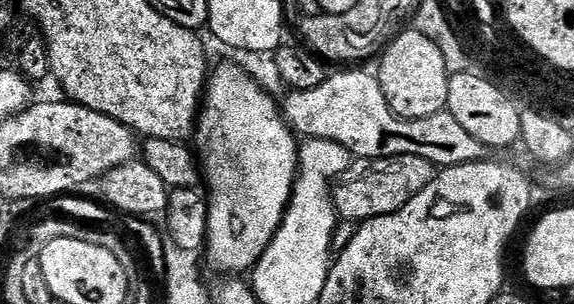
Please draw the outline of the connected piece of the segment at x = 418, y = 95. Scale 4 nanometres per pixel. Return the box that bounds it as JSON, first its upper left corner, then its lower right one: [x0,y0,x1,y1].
[379,29,451,118]

